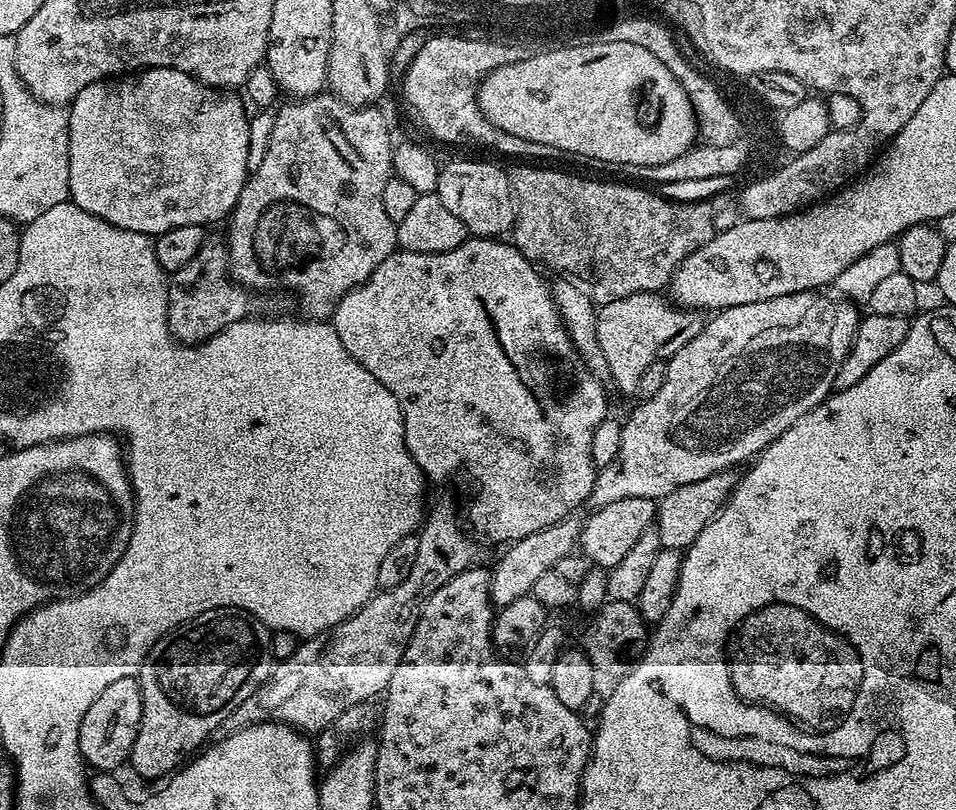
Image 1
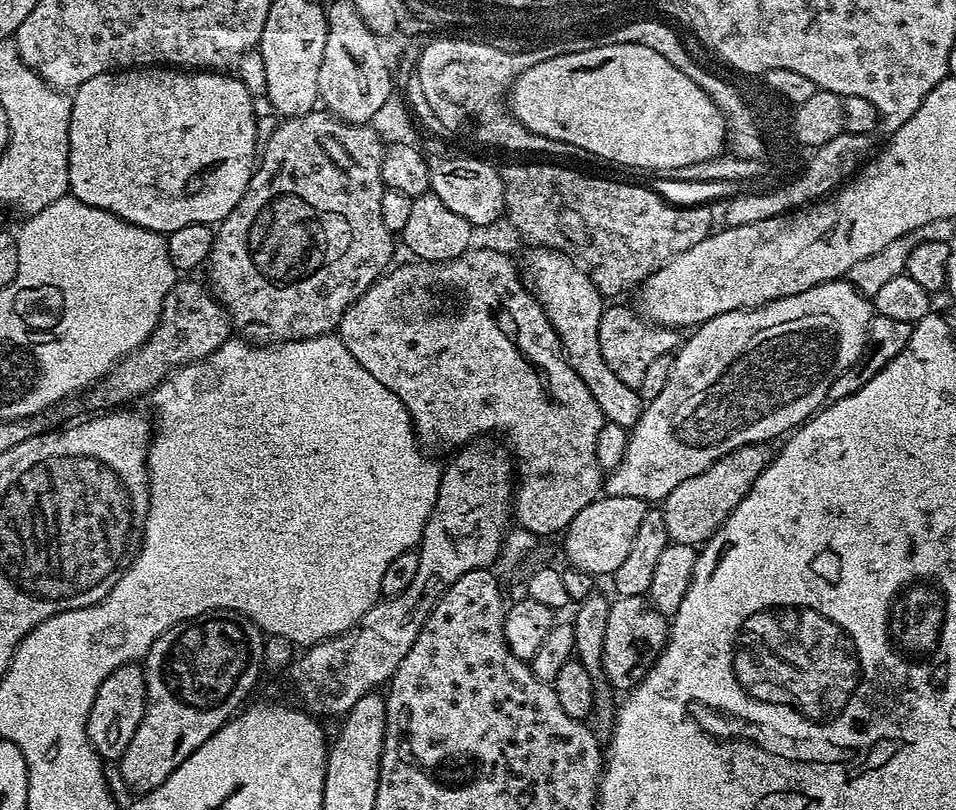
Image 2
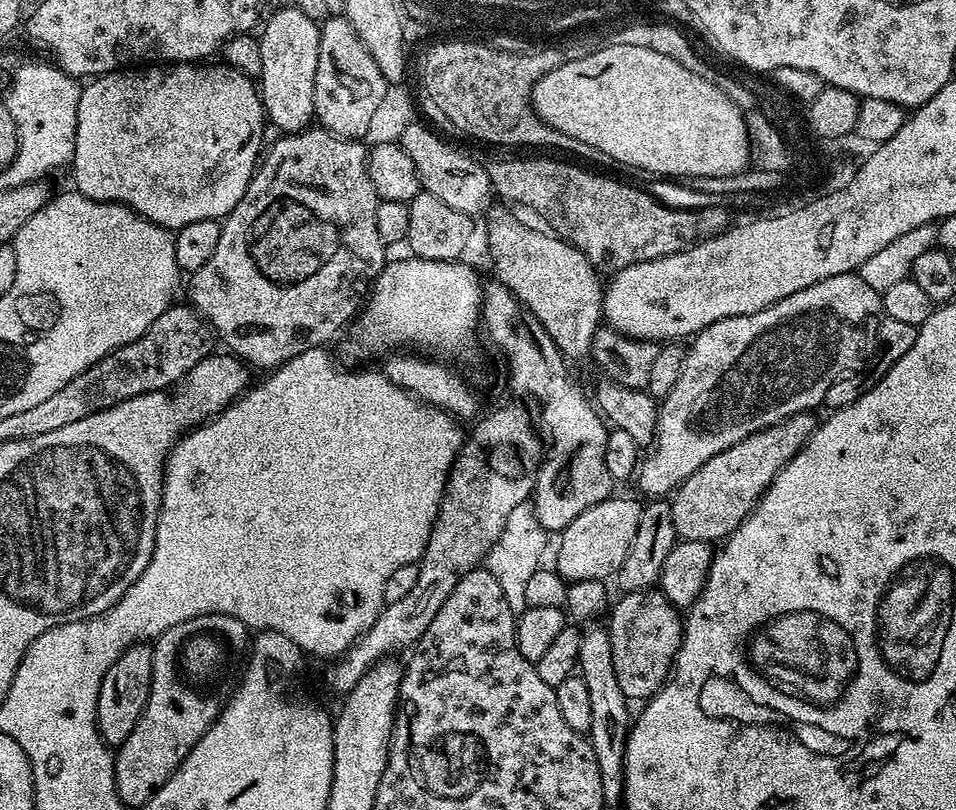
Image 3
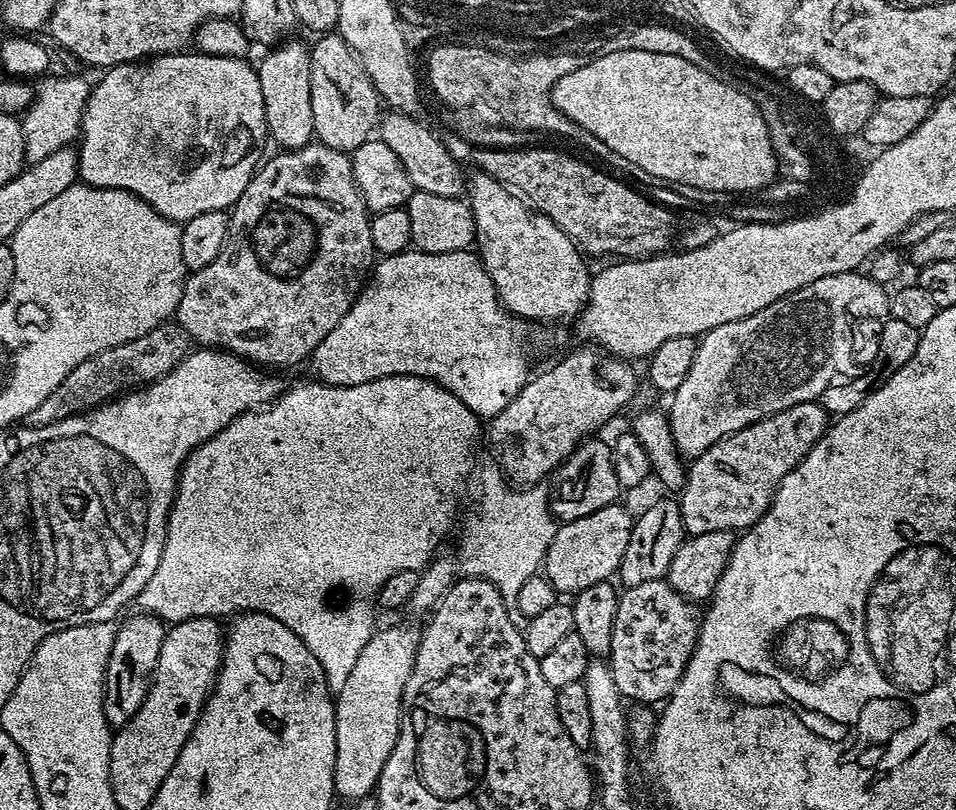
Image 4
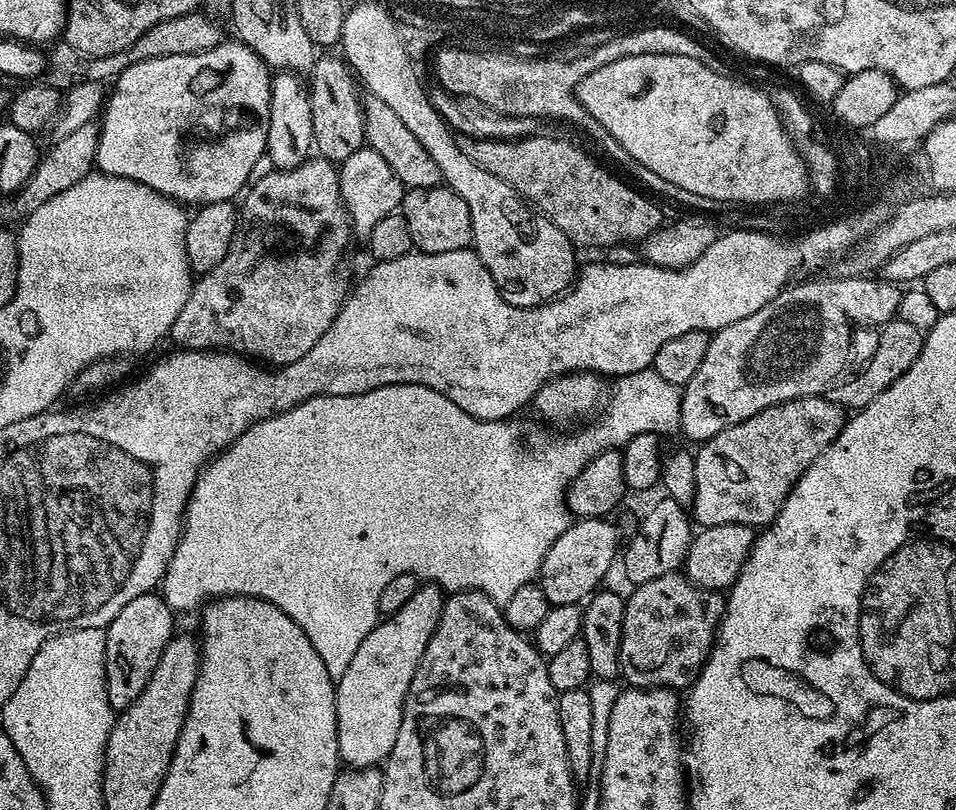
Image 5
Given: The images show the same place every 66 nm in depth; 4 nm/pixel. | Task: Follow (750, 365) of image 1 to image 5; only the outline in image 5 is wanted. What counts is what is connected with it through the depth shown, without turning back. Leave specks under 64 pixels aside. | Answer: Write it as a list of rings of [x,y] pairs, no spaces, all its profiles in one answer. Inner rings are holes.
[[[841,274],[833,280],[812,279],[816,278],[805,279],[808,280],[805,284],[793,283],[766,302],[762,310],[754,310],[750,318],[742,318],[742,322],[734,322],[711,333],[702,366],[698,366],[694,378],[683,385],[680,394],[680,432],[683,435],[695,442],[703,442],[738,422],[746,422],[746,418],[754,418],[754,414],[770,406],[821,395],[837,379],[835,376],[848,360],[848,335],[852,332],[852,324],[883,326],[896,316],[902,295],[899,284],[883,278],[867,280],[870,278],[864,274]]]

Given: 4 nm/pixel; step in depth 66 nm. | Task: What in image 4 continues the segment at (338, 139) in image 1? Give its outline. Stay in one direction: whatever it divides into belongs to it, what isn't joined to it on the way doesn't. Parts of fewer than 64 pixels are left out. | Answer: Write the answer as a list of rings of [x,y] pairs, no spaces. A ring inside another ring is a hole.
[[[319,142],[301,148],[280,150],[277,153],[273,160],[265,159],[257,167],[252,174],[252,181],[246,186],[246,190],[242,190],[242,198],[238,198],[238,202],[232,205],[228,216],[228,233],[224,235],[224,245],[218,258],[214,258],[210,266],[202,266],[202,270],[187,273],[174,313],[175,323],[179,324],[193,345],[233,352],[246,361],[257,366],[267,366],[269,369],[288,368],[291,364],[302,363],[303,360],[305,363],[311,357],[318,342],[322,342],[322,338],[326,338],[326,334],[330,334],[330,330],[334,330],[334,326],[338,326],[338,322],[346,318],[346,310],[350,310],[350,306],[354,306],[354,302],[360,297],[378,256],[374,238],[370,238],[372,216],[360,193],[360,185],[354,178],[351,155],[332,150]]]

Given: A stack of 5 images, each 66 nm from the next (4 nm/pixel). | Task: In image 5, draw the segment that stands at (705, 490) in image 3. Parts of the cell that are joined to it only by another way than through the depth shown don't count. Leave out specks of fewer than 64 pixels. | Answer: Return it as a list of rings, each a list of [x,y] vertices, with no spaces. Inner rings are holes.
[[[827,395],[807,396],[778,406],[770,406],[746,422],[738,422],[714,438],[699,445],[700,452],[695,453],[694,498],[690,505],[690,516],[700,528],[722,526],[723,524],[750,524],[767,526],[780,513],[790,490],[802,478],[802,474],[838,438],[844,429],[845,409],[830,402]]]

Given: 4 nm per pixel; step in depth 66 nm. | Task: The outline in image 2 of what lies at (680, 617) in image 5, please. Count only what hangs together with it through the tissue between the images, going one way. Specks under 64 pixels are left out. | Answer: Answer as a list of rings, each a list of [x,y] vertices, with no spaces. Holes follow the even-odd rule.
[[[621,596],[610,603],[610,618],[602,642],[602,675],[613,689],[631,690],[644,679],[668,642],[669,621],[643,596]]]

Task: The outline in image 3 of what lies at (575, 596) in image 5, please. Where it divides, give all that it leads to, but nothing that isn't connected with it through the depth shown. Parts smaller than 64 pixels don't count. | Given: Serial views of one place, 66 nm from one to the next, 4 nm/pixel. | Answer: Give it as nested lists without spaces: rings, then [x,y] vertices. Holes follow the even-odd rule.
[[[616,494],[598,502],[598,506],[590,506],[590,510],[582,510],[582,514],[578,514],[578,518],[559,533],[560,545],[556,548],[554,571],[569,582],[582,578],[607,581],[615,577],[622,562],[626,562],[626,554],[630,554],[634,534],[638,534],[641,507],[641,501],[627,500]]]

